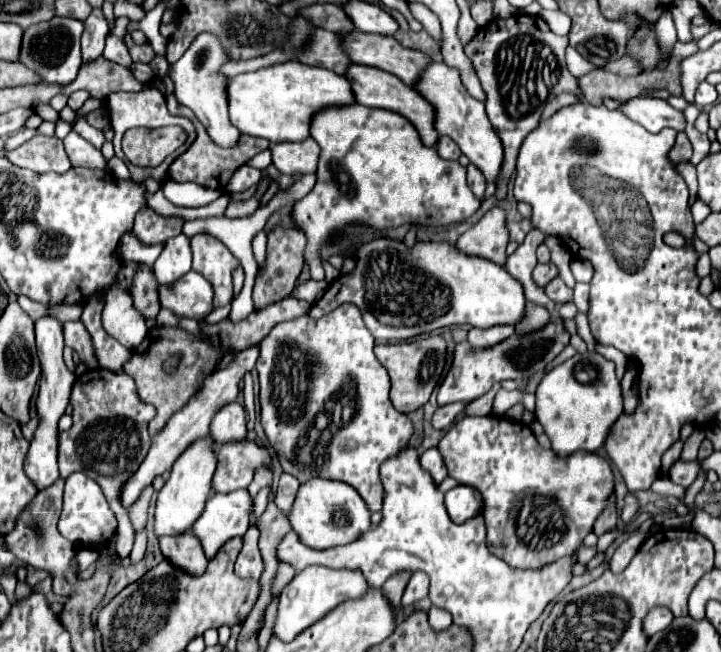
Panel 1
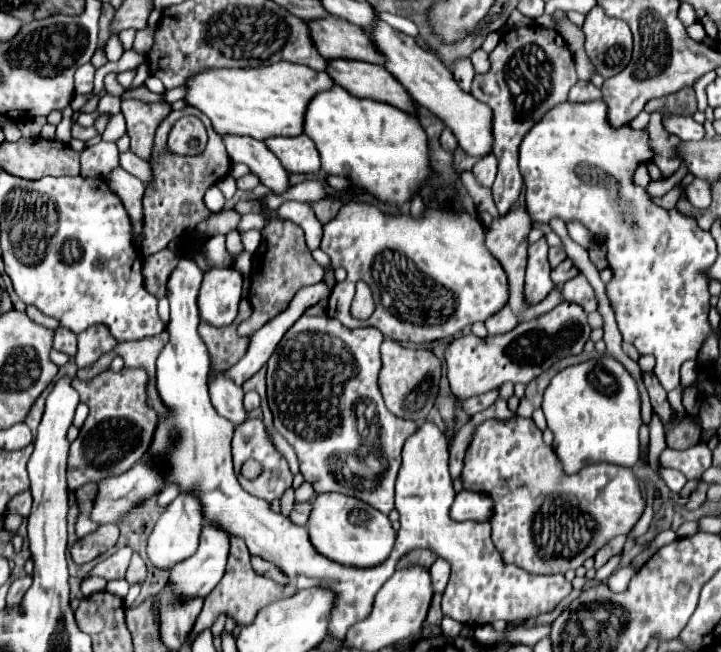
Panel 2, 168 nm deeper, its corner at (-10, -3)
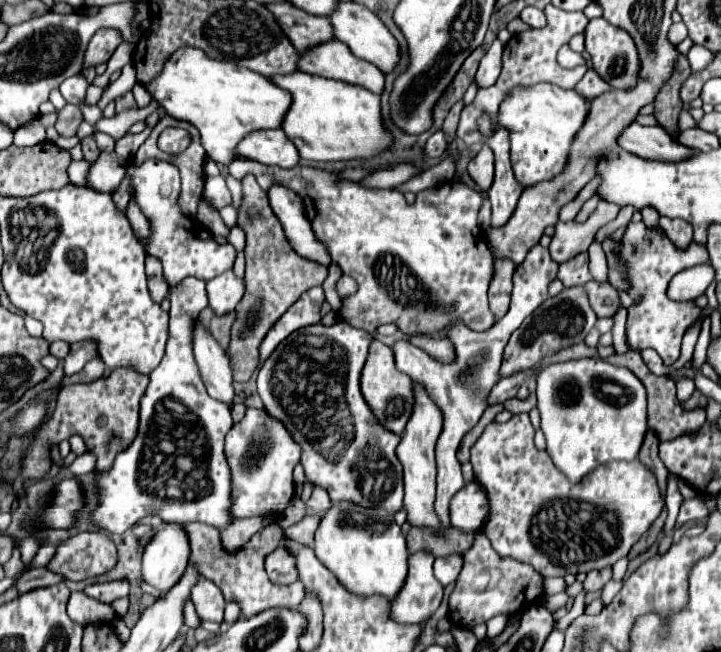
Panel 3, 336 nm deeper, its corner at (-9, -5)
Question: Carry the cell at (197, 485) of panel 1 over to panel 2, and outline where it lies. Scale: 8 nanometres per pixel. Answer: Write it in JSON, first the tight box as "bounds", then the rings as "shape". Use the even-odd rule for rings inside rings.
{"bounds":[148,492,206,568],"shape":[[[184,492],[180,494],[174,502],[170,502],[164,512],[160,514],[150,538],[148,538],[148,558],[154,566],[158,568],[172,568],[176,562],[192,556],[198,548],[198,538],[200,538],[200,530],[204,526],[206,518],[202,512],[202,502],[198,500],[198,496]]]}

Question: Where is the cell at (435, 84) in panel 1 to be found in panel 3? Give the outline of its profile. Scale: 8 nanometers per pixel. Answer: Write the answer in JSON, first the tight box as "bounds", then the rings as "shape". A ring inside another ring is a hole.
{"bounds":[329,2,399,72],"shape":[[[337,2],[335,12],[329,16],[329,22],[333,26],[333,38],[345,42],[357,58],[363,58],[363,60],[375,64],[383,72],[389,72],[397,66],[397,62],[399,62],[397,40],[391,36],[391,32],[385,28],[385,24],[365,6],[355,4],[355,2]]]}

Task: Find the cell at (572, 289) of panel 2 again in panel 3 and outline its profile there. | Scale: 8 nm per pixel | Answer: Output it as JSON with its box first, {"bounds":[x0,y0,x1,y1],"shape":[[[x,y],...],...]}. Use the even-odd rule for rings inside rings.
{"bounds":[585,282,621,318],"shape":[[[587,282],[585,290],[589,294],[589,302],[591,302],[591,308],[595,310],[597,318],[611,318],[621,308],[619,292],[609,282],[603,282],[603,284]]]}

